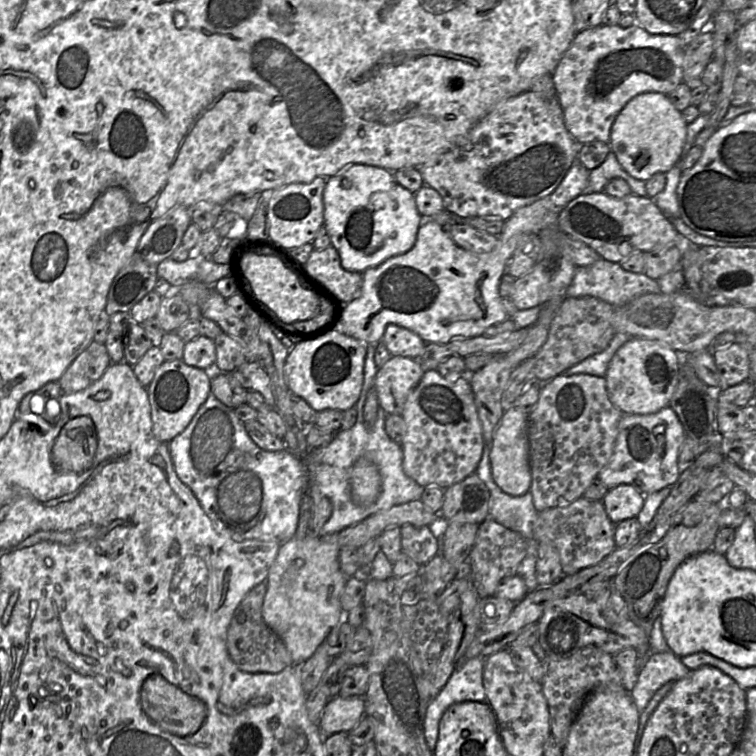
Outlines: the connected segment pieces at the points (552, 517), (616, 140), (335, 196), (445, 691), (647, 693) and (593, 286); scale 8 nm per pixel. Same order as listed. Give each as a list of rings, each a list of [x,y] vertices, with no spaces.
[[[581,497],[568,506],[538,512],[534,523],[534,536],[538,542],[552,544],[556,548],[564,575],[571,575],[596,565],[616,548],[615,526],[602,501]]]
[[[646,92],[632,98],[619,112],[611,128],[610,149],[621,167],[632,177],[646,182],[653,175],[667,173],[678,161],[686,141],[687,124],[682,113],[669,100],[668,95]]]
[[[367,164],[349,165],[329,177],[323,191],[323,206],[323,225],[330,236],[330,245],[338,251],[341,266],[349,272],[363,273],[390,257],[409,251],[415,244],[423,219],[428,219],[420,215],[414,194],[396,182],[393,172]]]
[[[484,658],[462,659],[434,701],[428,706],[424,733],[430,750],[435,750],[440,720],[451,705],[465,701],[486,701],[483,672]]]
[[[650,652],[630,692],[637,710],[643,711],[654,693],[664,684],[680,680],[690,672],[673,652]]]
[[[600,258],[590,266],[576,268],[574,278],[566,290],[566,296],[591,296],[603,300],[614,307],[623,306],[644,294],[662,293],[658,282],[644,273],[633,273],[622,268],[620,263],[609,262]]]

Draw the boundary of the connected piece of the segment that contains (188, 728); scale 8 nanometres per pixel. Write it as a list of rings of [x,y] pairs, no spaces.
[[[154,673],[145,679],[140,689],[139,699],[142,711],[152,722],[180,737],[198,732],[208,716],[208,708],[200,698],[184,691],[159,673]]]

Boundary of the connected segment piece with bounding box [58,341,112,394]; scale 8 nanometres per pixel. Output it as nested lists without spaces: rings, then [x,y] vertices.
[[[92,341],[58,380],[64,394],[79,392],[97,381],[112,364],[105,345]]]

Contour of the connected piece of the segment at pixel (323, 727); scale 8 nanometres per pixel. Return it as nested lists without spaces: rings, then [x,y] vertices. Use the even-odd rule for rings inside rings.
[[[363,696],[330,698],[317,723],[323,736],[355,728],[365,716],[365,705]]]

